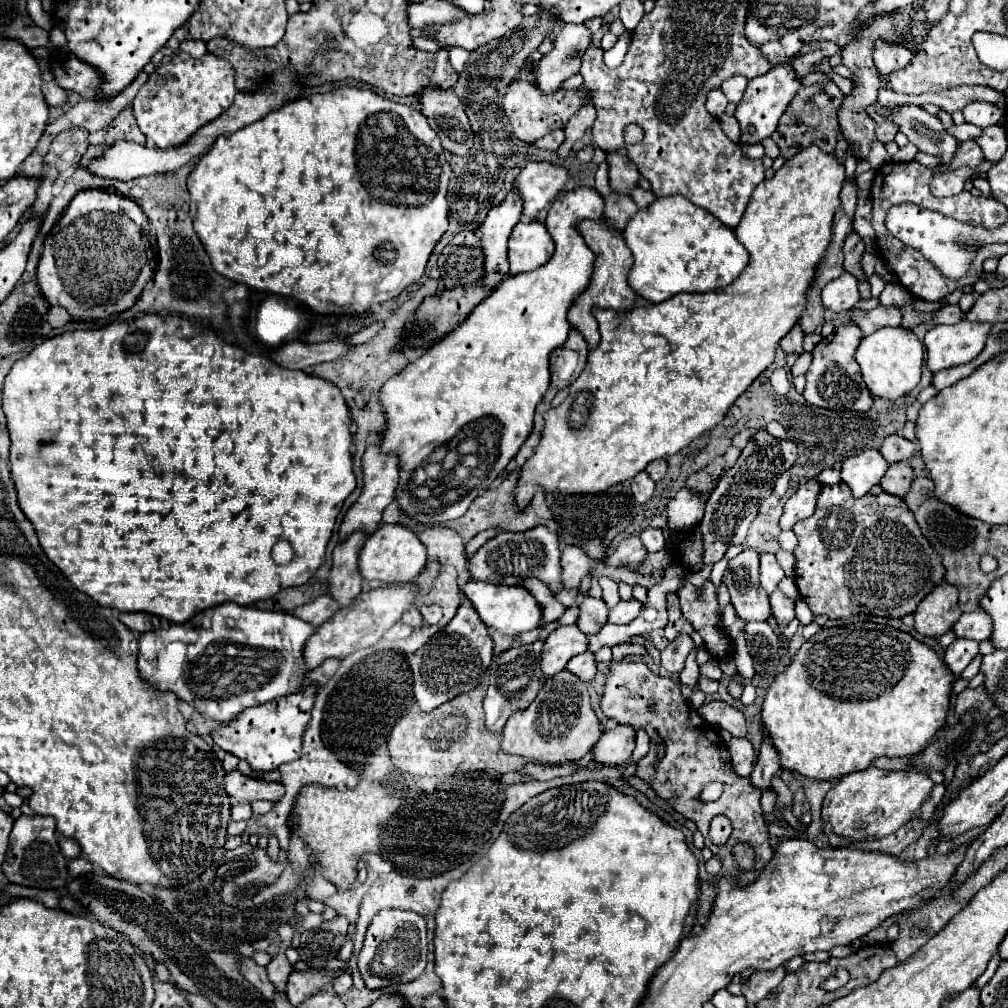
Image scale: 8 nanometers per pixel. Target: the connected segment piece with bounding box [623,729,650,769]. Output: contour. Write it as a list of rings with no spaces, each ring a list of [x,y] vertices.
[[[640,729],[636,733],[636,747],[633,751],[633,755],[631,758],[623,765],[623,769],[626,768],[626,766],[637,762],[639,759],[644,757],[650,749],[650,739],[647,735],[647,733]]]

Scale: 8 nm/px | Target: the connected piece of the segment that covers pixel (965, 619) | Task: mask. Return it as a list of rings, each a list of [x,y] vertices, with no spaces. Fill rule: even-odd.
[[[982,611],[974,613],[962,613],[962,617],[956,621],[952,627],[956,639],[974,639],[974,641],[984,641],[990,637],[990,619],[982,615]]]

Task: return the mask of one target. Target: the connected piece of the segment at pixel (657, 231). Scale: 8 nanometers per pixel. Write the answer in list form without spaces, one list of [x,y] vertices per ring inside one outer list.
[[[682,195],[656,197],[654,203],[630,217],[624,237],[634,259],[628,285],[652,303],[662,303],[678,293],[722,289],[744,271],[750,259],[730,227],[722,227],[716,219],[710,219],[708,211],[694,207]]]

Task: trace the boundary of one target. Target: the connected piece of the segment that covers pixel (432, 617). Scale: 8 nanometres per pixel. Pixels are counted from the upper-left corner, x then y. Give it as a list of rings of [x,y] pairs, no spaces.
[[[422,605],[422,607],[420,607],[420,611],[422,611],[422,615],[424,615],[424,621],[426,621],[426,623],[438,623],[438,621],[442,619],[442,609],[440,609],[438,605],[430,605],[430,607]]]

